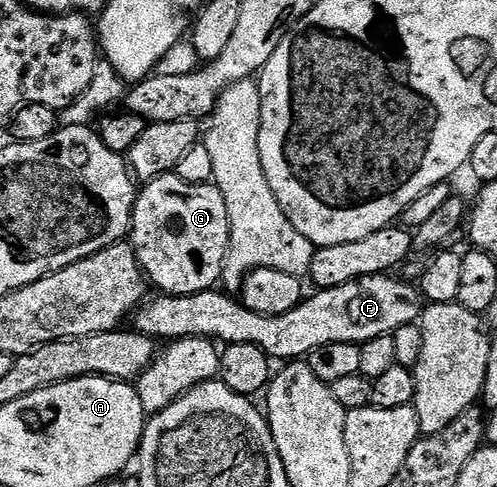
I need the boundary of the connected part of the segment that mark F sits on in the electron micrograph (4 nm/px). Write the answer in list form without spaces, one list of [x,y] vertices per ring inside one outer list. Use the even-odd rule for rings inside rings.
[[[373,274],[336,288],[315,289],[311,298],[310,295],[303,297],[299,306],[280,316],[252,312],[237,297],[218,288],[195,294],[154,296],[158,298],[143,301],[134,311],[132,326],[138,333],[155,340],[208,338],[222,344],[252,344],[271,360],[302,360],[316,348],[324,348],[324,344],[361,344],[376,340],[376,336],[393,334],[400,328],[415,325],[424,309],[421,293],[408,283],[390,277],[394,276]]]

